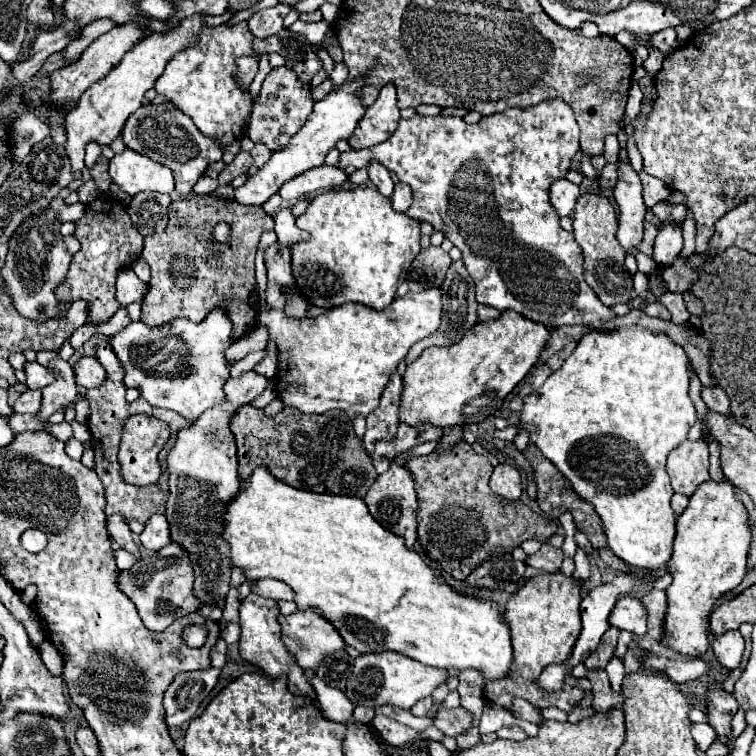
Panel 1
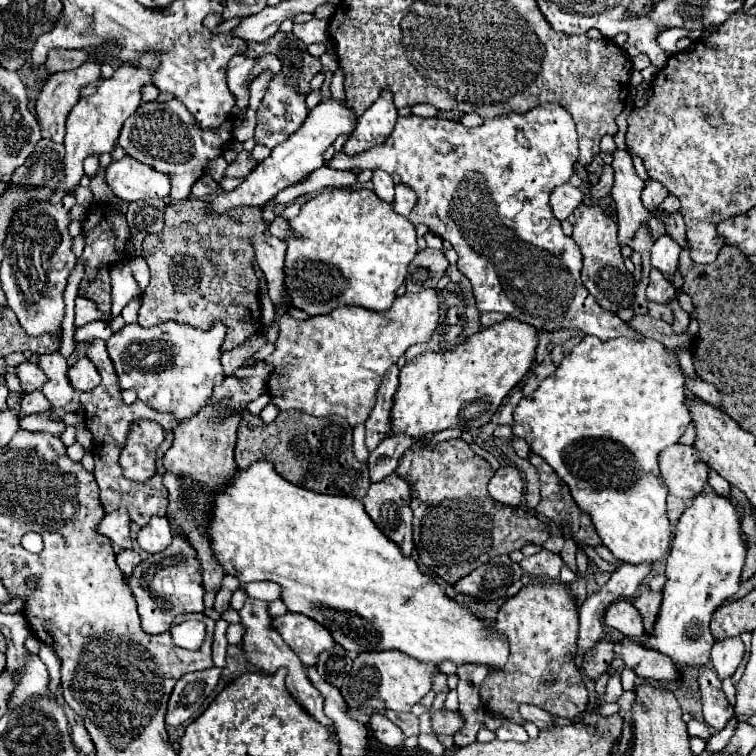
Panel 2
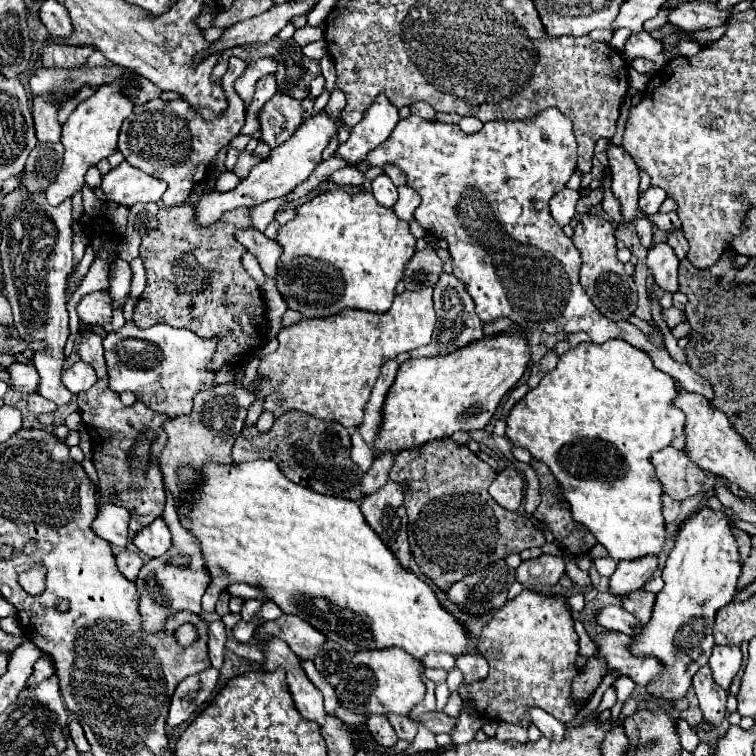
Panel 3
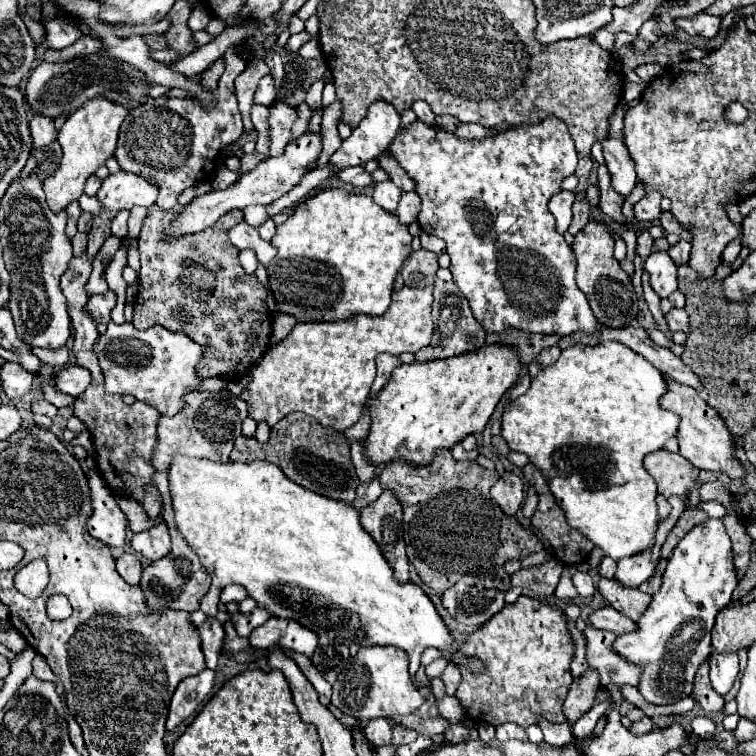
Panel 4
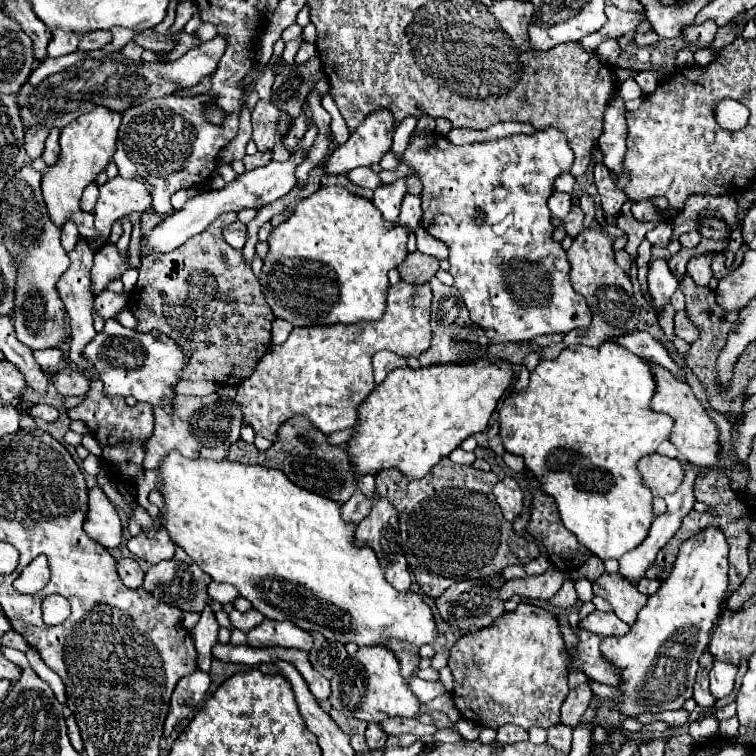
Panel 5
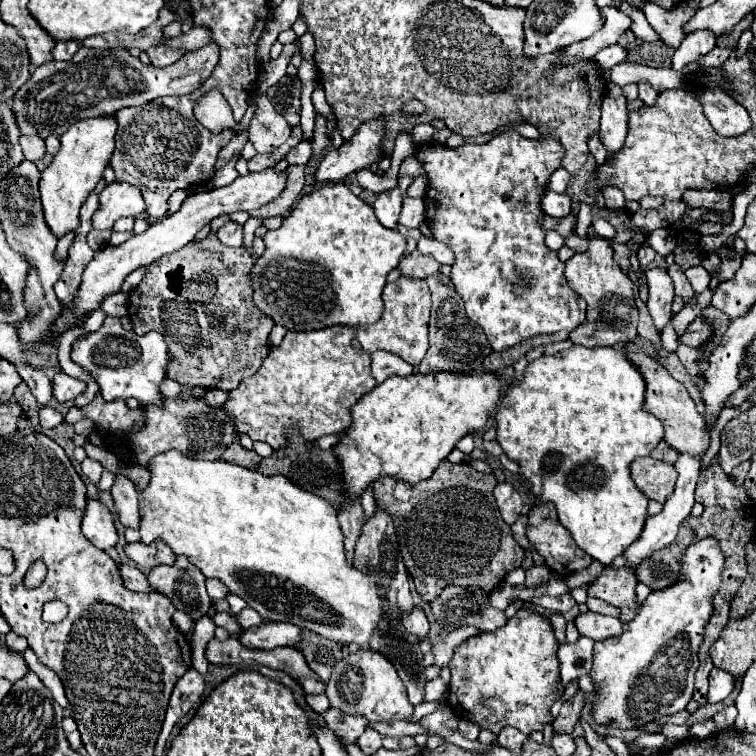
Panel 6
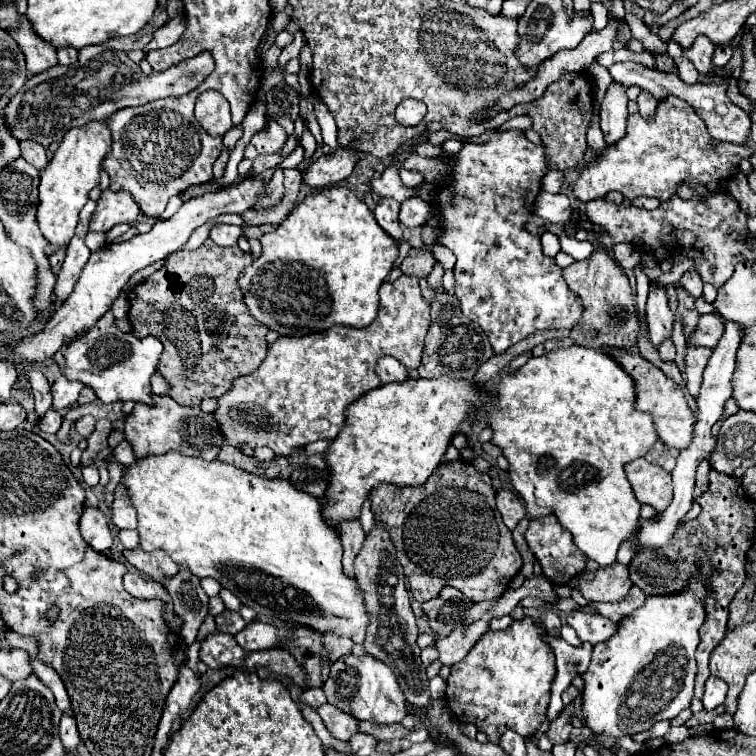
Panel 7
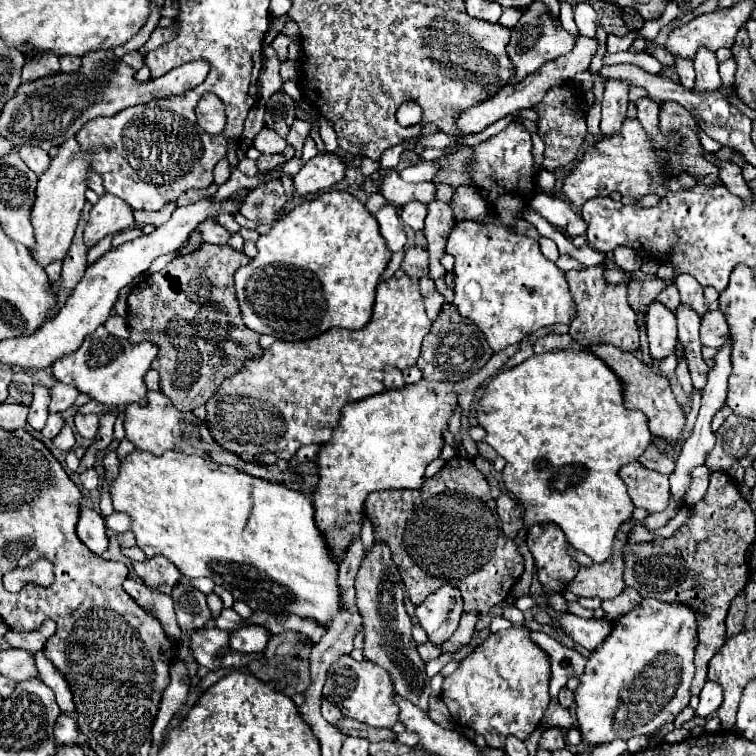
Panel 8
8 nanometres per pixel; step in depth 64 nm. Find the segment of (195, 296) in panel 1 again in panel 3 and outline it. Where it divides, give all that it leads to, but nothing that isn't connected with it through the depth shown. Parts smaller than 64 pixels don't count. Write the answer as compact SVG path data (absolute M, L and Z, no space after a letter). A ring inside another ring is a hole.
M192 204L174 206L174 208L162 206L158 210L158 228L150 230L142 238L140 258L146 270L146 288L136 302L134 324L138 328L148 328L164 322L172 328L184 328L184 330L196 332L200 338L216 336L220 344L212 356L212 372L218 372L224 364L230 364L230 366L244 364L246 360L242 358L256 354L264 346L268 336L268 318L266 318L266 306L260 294L260 286L254 278L250 278L250 274L244 270L240 262L246 250L244 246L236 244L236 238L234 238L236 230L250 226L248 208L236 208L232 210L232 220L226 216L206 228L198 228L192 216L194 216Z

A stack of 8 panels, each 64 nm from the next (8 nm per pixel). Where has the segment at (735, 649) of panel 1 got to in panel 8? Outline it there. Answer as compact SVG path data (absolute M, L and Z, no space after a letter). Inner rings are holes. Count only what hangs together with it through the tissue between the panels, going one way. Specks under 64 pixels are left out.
M706 682L706 686L702 688L698 698L700 698L700 704L696 708L696 716L698 718L712 716L720 708L720 704L722 704L722 688L720 688L720 684Z

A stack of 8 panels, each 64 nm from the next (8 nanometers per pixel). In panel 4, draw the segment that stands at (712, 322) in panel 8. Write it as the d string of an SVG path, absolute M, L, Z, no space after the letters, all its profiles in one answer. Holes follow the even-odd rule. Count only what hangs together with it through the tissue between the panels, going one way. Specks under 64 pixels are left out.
M672 308L672 312L666 316L668 320L668 328L670 332L690 332L690 324L688 324L688 314L686 310L678 310L678 308Z

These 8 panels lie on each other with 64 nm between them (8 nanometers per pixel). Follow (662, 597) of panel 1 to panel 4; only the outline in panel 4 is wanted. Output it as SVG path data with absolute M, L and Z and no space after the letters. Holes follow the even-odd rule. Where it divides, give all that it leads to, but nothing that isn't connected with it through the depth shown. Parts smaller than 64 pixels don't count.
M602 578L596 584L596 588L612 608L616 608L620 614L628 616L634 622L640 618L640 614L646 610L652 598L650 594L644 594L638 588L630 590L630 588L624 588L622 584L616 584L616 580L608 580L608 578Z

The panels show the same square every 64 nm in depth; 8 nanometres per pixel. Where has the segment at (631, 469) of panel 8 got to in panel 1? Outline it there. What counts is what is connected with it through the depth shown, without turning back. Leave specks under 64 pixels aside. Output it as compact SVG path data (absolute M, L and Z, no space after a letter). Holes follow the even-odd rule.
M686 440L668 454L666 472L674 492L690 498L692 492L708 480L708 454L708 444L704 440Z

